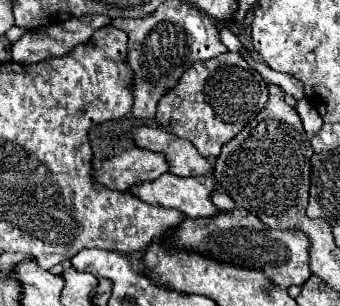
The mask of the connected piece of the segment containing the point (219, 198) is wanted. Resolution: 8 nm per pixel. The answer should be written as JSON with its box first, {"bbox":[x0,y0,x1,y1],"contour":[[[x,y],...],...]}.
{"bbox":[212,192,234,210],"contour":[[[212,192],[212,204],[218,208],[218,210],[232,210],[234,208],[234,200],[226,194],[226,192]]]}

